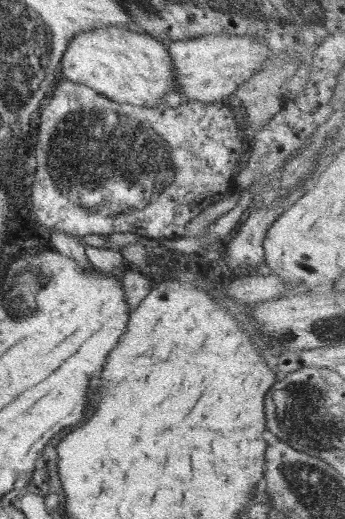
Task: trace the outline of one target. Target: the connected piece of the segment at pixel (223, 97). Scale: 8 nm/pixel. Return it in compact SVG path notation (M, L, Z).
M231 34L205 35L186 41L173 41L169 47L169 57L174 63L174 80L177 92L182 94L184 101L233 103L233 92L247 82L247 78L257 75L262 70L265 60L269 58L269 45L265 46L263 38L251 35L235 36Z

